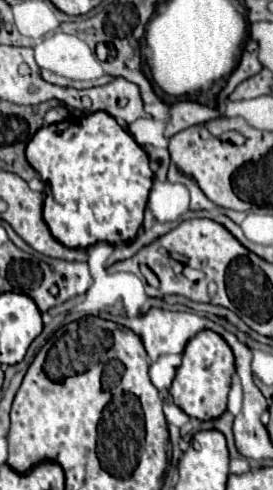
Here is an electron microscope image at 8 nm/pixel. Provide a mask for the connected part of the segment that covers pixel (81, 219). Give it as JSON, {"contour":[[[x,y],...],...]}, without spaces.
{"contour":[[[104,111],[42,127],[26,147],[30,165],[46,185],[44,221],[54,239],[70,249],[88,249],[100,241],[130,243],[142,217],[154,175],[146,151]]]}

